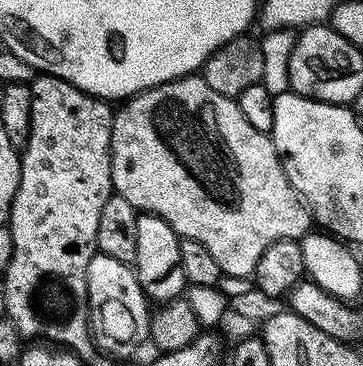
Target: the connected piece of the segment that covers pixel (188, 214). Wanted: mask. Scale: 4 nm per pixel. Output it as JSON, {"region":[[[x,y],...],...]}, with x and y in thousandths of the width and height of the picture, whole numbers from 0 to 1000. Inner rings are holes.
{"region":[[[548,205],[485,210],[446,232],[430,232],[413,243],[391,243],[369,254],[342,279],[336,298],[325,295],[311,314],[311,366],[306,369],[306,467],[311,470],[311,511],[320,536],[350,544],[361,566],[372,566],[388,582],[424,582],[430,593],[446,593],[488,634],[490,648],[537,653],[537,664],[559,664],[570,689],[603,719],[612,749],[625,757],[694,760],[708,740],[713,708],[725,708],[725,686],[747,675],[760,658],[818,658],[854,634],[857,585],[826,533],[802,511],[791,478],[774,454],[769,423],[758,413],[758,391],[749,372],[725,358],[702,358],[680,325],[669,325],[669,303],[658,303],[650,273],[625,260],[603,260],[603,249],[570,238],[570,227]]]}

